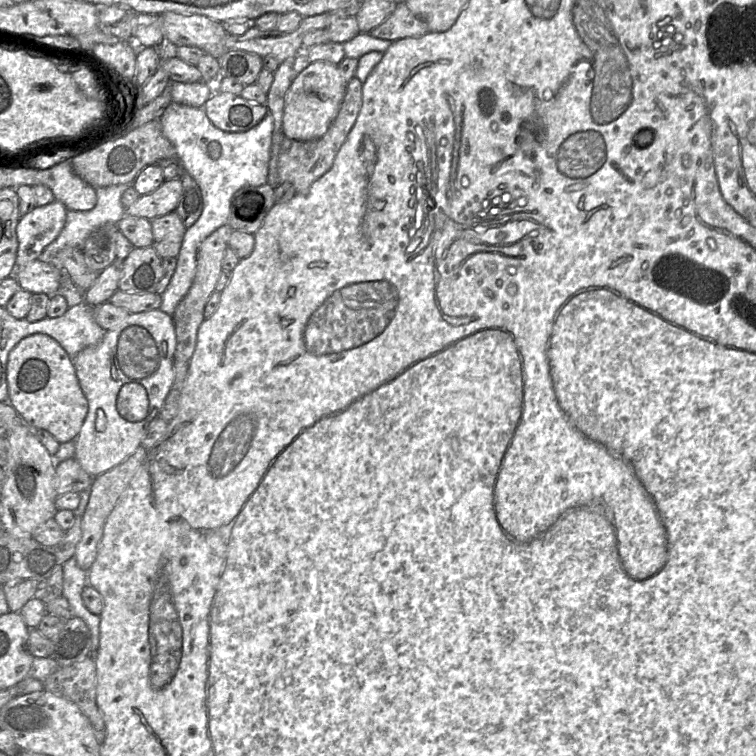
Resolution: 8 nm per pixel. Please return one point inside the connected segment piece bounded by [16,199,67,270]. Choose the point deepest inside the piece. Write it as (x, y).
(37, 229)

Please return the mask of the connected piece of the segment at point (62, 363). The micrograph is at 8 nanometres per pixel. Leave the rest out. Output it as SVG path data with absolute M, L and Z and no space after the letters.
M47 334L23 338L9 353L7 382L7 402L32 430L47 430L60 444L76 439L88 414L88 400L77 378L73 359L55 339Z

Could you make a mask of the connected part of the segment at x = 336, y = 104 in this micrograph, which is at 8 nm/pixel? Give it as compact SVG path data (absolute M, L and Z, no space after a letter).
M317 61L310 63L292 81L285 97L282 132L288 139L309 141L321 138L338 114L347 83L338 64Z

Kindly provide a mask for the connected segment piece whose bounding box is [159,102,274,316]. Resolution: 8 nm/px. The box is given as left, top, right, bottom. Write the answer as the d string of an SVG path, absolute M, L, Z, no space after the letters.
M171 102L160 117L163 135L175 147L178 155L178 163L184 171L189 173L198 184L203 199L203 211L198 220L187 228L180 252L177 256L176 270L172 279L164 291L160 310L172 316L179 302L188 293L196 274L197 252L205 238L219 227L228 224L232 196L236 191L245 186L261 186L267 183L269 161L273 137L273 117L267 114L255 127L245 132L226 132L212 124L208 119L204 108L192 107Z

